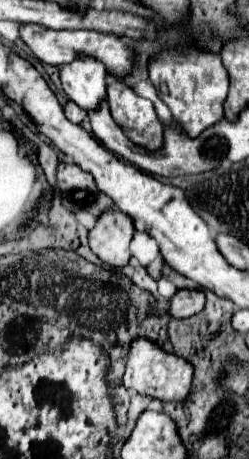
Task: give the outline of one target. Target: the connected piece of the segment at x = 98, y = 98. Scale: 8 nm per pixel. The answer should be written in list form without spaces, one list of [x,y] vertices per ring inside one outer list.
[[[77,57],[73,65],[63,65],[61,83],[67,97],[87,113],[97,111],[107,99],[105,67],[89,57]]]

